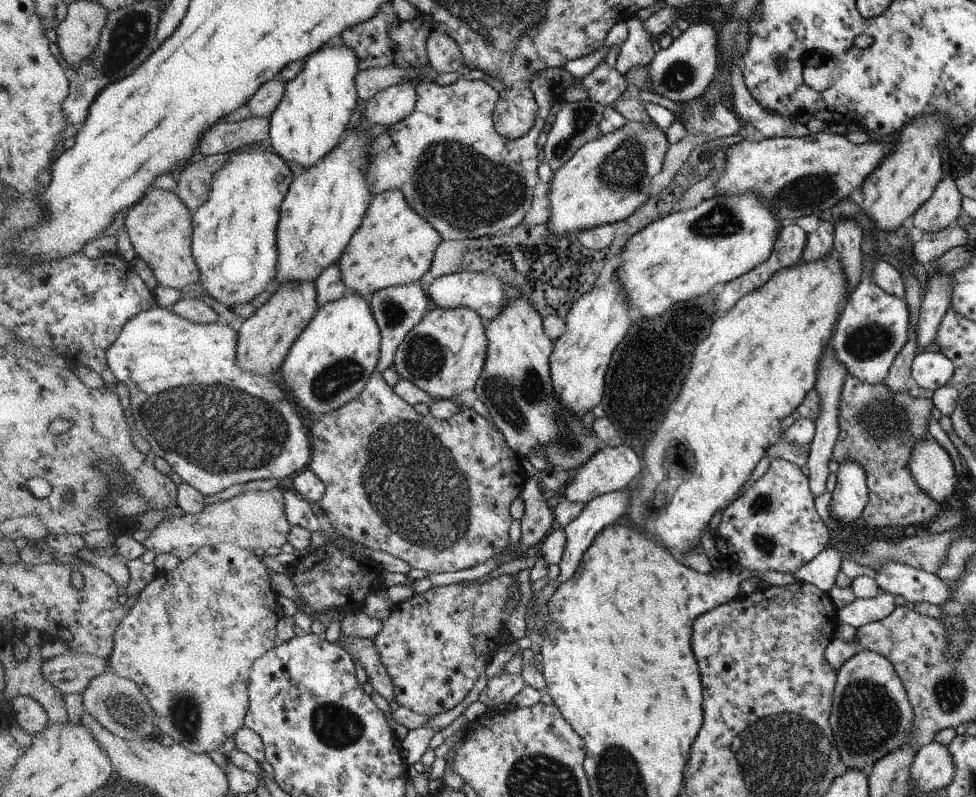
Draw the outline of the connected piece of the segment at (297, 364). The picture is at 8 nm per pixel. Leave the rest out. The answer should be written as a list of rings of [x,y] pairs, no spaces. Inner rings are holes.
[[[350,292],[344,298],[327,303],[317,311],[281,367],[283,385],[294,402],[304,412],[308,412],[308,415],[314,415],[313,420],[318,420],[327,413],[342,409],[365,390],[381,358],[380,350],[381,330],[377,326],[370,301],[362,295]]]

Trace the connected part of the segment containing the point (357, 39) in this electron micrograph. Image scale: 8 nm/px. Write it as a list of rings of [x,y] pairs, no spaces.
[[[386,8],[378,10],[378,14],[369,21],[358,26],[350,26],[338,38],[340,44],[354,50],[360,63],[360,70],[392,65],[392,48],[396,44],[388,36],[390,26],[399,24],[399,18]]]

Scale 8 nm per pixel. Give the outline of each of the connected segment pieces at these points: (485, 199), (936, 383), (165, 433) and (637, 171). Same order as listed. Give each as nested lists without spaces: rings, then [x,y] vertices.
[[[536,78],[530,86],[531,90],[537,101],[538,113],[537,120],[532,129],[524,137],[520,137],[512,140],[512,142],[505,142],[502,136],[496,132],[494,128],[494,122],[491,117],[492,106],[498,102],[499,93],[486,82],[480,80],[463,80],[458,79],[454,84],[449,86],[439,86],[433,81],[426,80],[417,86],[417,103],[416,109],[410,117],[407,117],[405,121],[398,122],[397,125],[393,125],[388,128],[384,134],[380,134],[377,137],[377,144],[372,148],[373,160],[372,164],[368,166],[368,184],[370,190],[372,190],[372,196],[386,193],[387,191],[402,191],[404,196],[408,199],[409,206],[421,216],[422,219],[428,220],[438,232],[441,234],[441,238],[445,241],[466,241],[467,239],[478,239],[484,237],[494,236],[499,230],[511,230],[514,226],[523,223],[525,215],[531,210],[533,200],[535,198],[535,190],[538,183],[538,136],[540,136],[540,130],[544,128],[546,124],[546,78]]]
[[[941,352],[918,353],[911,365],[911,379],[920,389],[936,391],[948,385],[955,372],[952,360]]]
[[[159,306],[130,320],[129,325],[122,332],[121,338],[110,348],[108,353],[109,367],[116,378],[129,387],[132,401],[130,407],[131,417],[134,419],[142,437],[147,439],[152,446],[152,454],[165,459],[176,473],[182,477],[183,481],[192,484],[204,495],[212,496],[218,494],[218,492],[228,490],[233,485],[245,484],[249,481],[288,479],[288,476],[292,476],[294,472],[300,472],[304,466],[308,466],[310,461],[311,451],[310,444],[308,444],[308,434],[304,430],[304,424],[302,424],[298,412],[296,412],[294,402],[290,402],[286,398],[282,388],[276,386],[269,375],[256,375],[241,370],[236,358],[239,338],[236,325],[224,321],[219,323],[196,323],[174,313],[172,309]]]
[[[626,121],[618,130],[587,142],[549,183],[545,194],[550,202],[547,228],[556,236],[569,237],[627,219],[648,201],[650,182],[662,171],[666,150],[666,134],[654,121]]]

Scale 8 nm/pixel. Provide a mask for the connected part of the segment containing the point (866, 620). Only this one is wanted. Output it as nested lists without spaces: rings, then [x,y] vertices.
[[[876,594],[874,598],[856,598],[852,604],[838,610],[838,620],[857,630],[862,626],[880,621],[897,608],[892,594]]]

